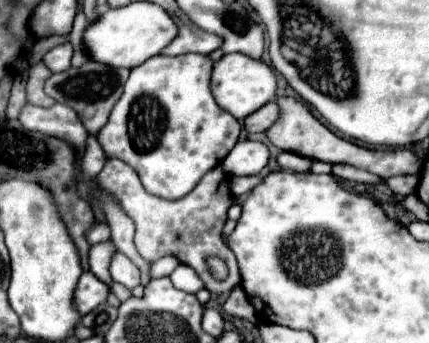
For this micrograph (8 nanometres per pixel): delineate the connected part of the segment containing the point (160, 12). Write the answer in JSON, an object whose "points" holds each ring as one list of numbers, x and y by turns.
{"points":[[132,2,124,8,110,8,88,22,88,28,82,34,82,44,88,58,94,62,116,68,136,68,168,46,176,38,176,32,178,28,164,8,152,2]]}

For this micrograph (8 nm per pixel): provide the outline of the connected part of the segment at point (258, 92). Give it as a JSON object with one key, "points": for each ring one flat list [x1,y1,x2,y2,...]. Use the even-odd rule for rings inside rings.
{"points":[[224,54,214,64,210,90,220,108,228,110,236,120,244,120,248,114,276,98,276,76,262,60,252,60,244,54]]}

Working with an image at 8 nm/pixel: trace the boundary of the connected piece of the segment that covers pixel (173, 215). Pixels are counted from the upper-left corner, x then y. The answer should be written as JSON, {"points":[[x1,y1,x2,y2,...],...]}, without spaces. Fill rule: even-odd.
{"points":[[106,160,96,180,100,186,104,186,104,190,108,190,110,194,118,198,126,214,134,220,136,224,134,244,146,260,154,262,166,254,172,254,182,264,192,266,198,272,198,276,204,280,210,292,228,292,234,286,238,286,240,282,238,262,234,254,228,250,228,246,222,242,222,226,226,222,226,212,230,208,232,194,228,188,228,178,220,166,204,174,204,178,196,184,196,188,180,200,164,200,164,198,148,194,144,186,140,184,138,174,126,162,120,162,120,160],[210,256,222,258,226,262,230,272,224,280,216,280,212,276,210,266,208,266]]}

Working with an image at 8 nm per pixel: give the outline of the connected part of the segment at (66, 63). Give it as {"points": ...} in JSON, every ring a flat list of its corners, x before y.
{"points":[[64,42,54,46,50,52,44,54,42,62,52,70,52,72,64,72,70,68,70,58,72,58,72,44]]}

